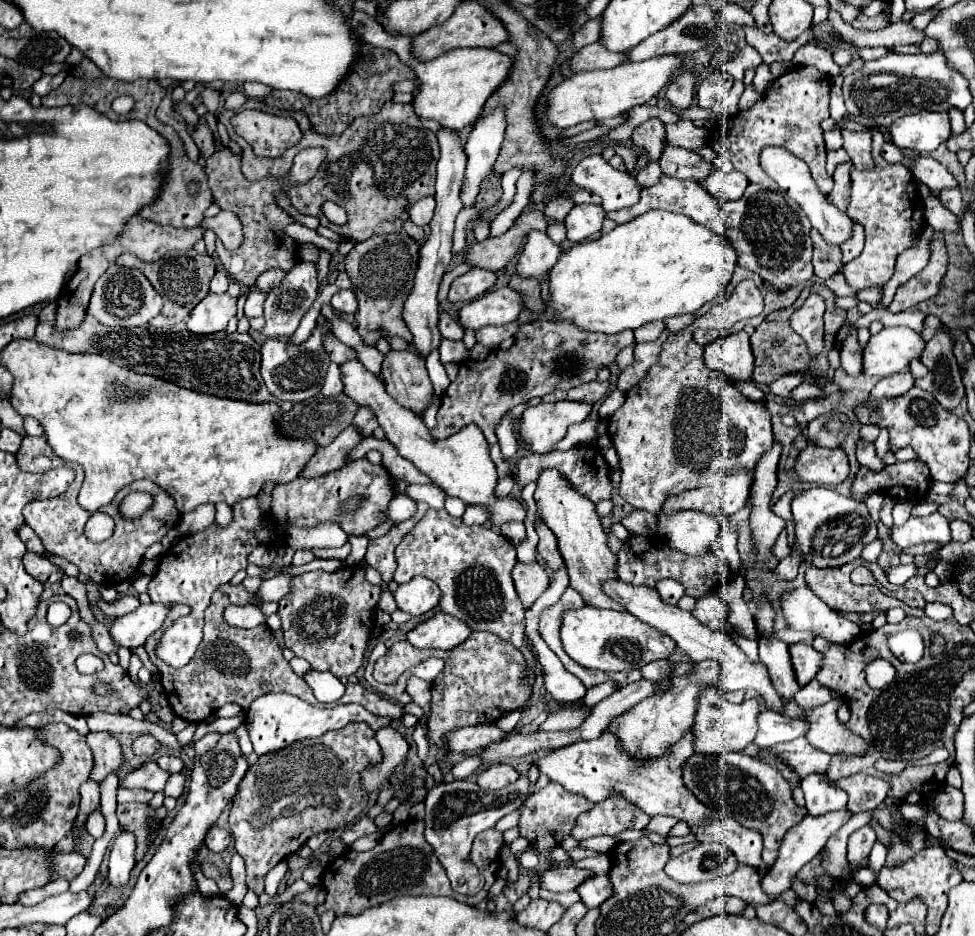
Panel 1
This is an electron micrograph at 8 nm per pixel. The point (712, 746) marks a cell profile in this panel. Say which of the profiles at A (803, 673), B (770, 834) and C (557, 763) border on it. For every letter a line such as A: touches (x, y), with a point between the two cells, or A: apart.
A: apart
B: touches (717, 754)
C: touches (694, 739)

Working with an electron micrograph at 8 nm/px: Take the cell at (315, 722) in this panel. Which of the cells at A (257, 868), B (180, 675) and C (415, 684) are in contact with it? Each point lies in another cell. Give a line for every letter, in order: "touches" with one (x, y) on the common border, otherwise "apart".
A: touches (320, 735)
B: touches (286, 693)
C: apart

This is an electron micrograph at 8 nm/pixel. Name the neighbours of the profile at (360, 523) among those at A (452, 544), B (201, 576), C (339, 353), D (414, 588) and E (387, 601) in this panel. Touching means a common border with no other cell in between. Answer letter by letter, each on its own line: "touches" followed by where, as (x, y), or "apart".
A: apart
B: touches (275, 516)
C: apart
D: apart
E: apart

